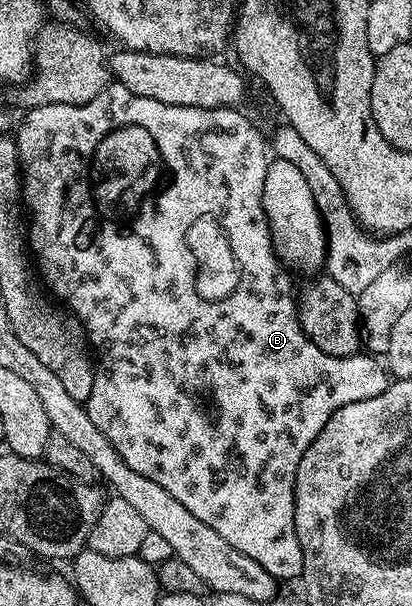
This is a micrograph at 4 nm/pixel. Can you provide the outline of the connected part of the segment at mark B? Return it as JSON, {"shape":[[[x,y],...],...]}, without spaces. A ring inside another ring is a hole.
{"shape":[[[110,83],[110,84],[107,84],[107,87],[106,87],[106,89],[105,89],[105,90],[104,90],[104,91],[100,91],[100,95],[96,95],[96,99],[92,99],[92,100],[91,100],[91,101],[89,101],[89,102],[88,102],[88,103],[84,103],[84,104],[83,104],[83,105],[45,105],[45,106],[44,106],[44,107],[36,107],[36,108],[35,108],[35,109],[32,109],[32,110],[29,110],[29,112],[27,112],[27,113],[26,113],[26,114],[25,114],[25,116],[26,116],[26,118],[24,118],[24,119],[23,119],[23,121],[22,121],[22,126],[20,126],[20,127],[19,127],[19,129],[18,129],[18,133],[17,133],[17,132],[16,132],[16,140],[17,140],[17,142],[18,142],[18,163],[19,163],[19,166],[20,166],[20,176],[21,176],[21,179],[22,179],[22,191],[21,191],[21,194],[22,194],[22,196],[23,196],[23,198],[24,198],[24,205],[25,205],[25,208],[26,208],[26,209],[27,209],[27,210],[28,210],[28,249],[29,249],[29,252],[30,252],[30,253],[31,253],[31,254],[32,254],[32,257],[33,257],[33,260],[34,260],[34,261],[35,261],[35,262],[36,262],[36,269],[37,269],[37,272],[38,272],[38,273],[39,273],[39,274],[40,274],[40,277],[41,277],[41,280],[42,280],[42,281],[43,281],[43,282],[44,282],[44,285],[45,285],[45,288],[46,288],[46,289],[47,289],[47,290],[50,290],[50,289],[54,289],[54,293],[55,293],[55,294],[54,294],[54,293],[53,293],[53,296],[54,296],[54,297],[55,297],[55,298],[57,298],[57,300],[58,300],[58,301],[59,301],[59,302],[61,302],[61,304],[62,304],[62,305],[63,305],[63,306],[65,306],[65,308],[66,308],[66,309],[67,309],[67,310],[69,310],[69,312],[70,312],[70,313],[71,313],[71,314],[73,314],[73,316],[75,316],[75,317],[77,317],[77,319],[78,319],[78,323],[79,323],[79,325],[81,325],[81,326],[82,326],[82,328],[83,328],[83,330],[84,330],[84,332],[85,332],[85,334],[86,334],[86,339],[87,339],[87,342],[88,342],[88,345],[89,345],[89,348],[90,348],[90,349],[91,349],[91,350],[92,350],[92,357],[93,357],[93,360],[94,360],[94,361],[95,361],[95,362],[96,362],[96,364],[95,364],[95,365],[94,365],[94,382],[93,382],[93,383],[92,383],[92,391],[91,391],[91,392],[90,392],[90,398],[88,398],[88,400],[87,400],[87,401],[85,401],[85,403],[84,403],[84,404],[85,404],[85,406],[86,406],[86,410],[87,410],[87,411],[88,411],[88,415],[89,415],[89,416],[90,416],[90,418],[91,418],[91,419],[92,419],[92,423],[96,423],[96,427],[100,427],[100,431],[102,431],[102,432],[103,432],[103,433],[104,433],[104,435],[105,435],[105,436],[106,436],[106,438],[107,438],[107,439],[108,439],[108,443],[112,443],[112,447],[116,447],[116,451],[117,451],[117,452],[118,452],[118,454],[119,454],[119,455],[120,455],[120,459],[124,459],[124,463],[128,463],[128,467],[132,467],[132,471],[136,471],[136,472],[137,472],[137,473],[139,473],[139,474],[140,474],[140,475],[144,475],[144,476],[145,476],[145,477],[147,477],[147,478],[148,478],[148,479],[152,479],[152,483],[160,483],[160,487],[164,487],[164,491],[168,491],[168,495],[172,495],[172,496],[173,496],[173,497],[175,497],[175,498],[176,498],[176,499],[177,499],[177,500],[178,500],[178,501],[179,501],[179,502],[180,502],[180,503],[184,503],[184,507],[188,507],[188,511],[192,511],[192,515],[196,515],[196,519],[200,519],[200,523],[208,523],[208,527],[212,527],[212,531],[216,531],[216,535],[220,535],[220,539],[224,539],[224,540],[225,540],[225,541],[227,541],[227,542],[228,542],[228,543],[232,543],[232,547],[236,547],[236,551],[240,551],[240,552],[241,552],[241,553],[243,553],[243,554],[244,554],[244,555],[248,555],[248,559],[256,559],[256,563],[260,563],[260,567],[264,567],[264,571],[268,571],[268,575],[272,575],[272,576],[273,576],[273,577],[274,577],[274,578],[276,578],[276,579],[277,579],[277,580],[278,580],[278,581],[279,581],[279,582],[282,582],[282,581],[290,581],[290,580],[292,580],[292,579],[293,579],[293,577],[294,577],[294,580],[295,580],[295,579],[298,579],[298,578],[301,578],[301,576],[302,576],[302,568],[303,568],[303,567],[304,567],[304,555],[302,555],[302,554],[301,554],[301,551],[300,551],[300,539],[299,539],[299,538],[298,538],[298,536],[297,536],[297,535],[296,535],[296,523],[295,523],[295,522],[294,522],[294,484],[295,484],[295,483],[296,483],[296,467],[300,467],[300,459],[304,459],[304,451],[308,451],[308,447],[309,447],[309,446],[310,446],[310,444],[311,444],[311,443],[312,443],[312,439],[316,439],[316,435],[320,435],[320,431],[324,431],[324,423],[328,423],[328,419],[332,419],[332,415],[333,415],[333,414],[334,414],[334,413],[335,413],[335,412],[336,412],[336,411],[340,411],[340,407],[344,407],[344,406],[345,406],[345,405],[347,405],[347,404],[348,404],[348,403],[356,403],[356,402],[357,402],[357,401],[360,401],[360,400],[362,400],[362,399],[372,399],[372,398],[373,398],[373,397],[375,397],[375,396],[376,396],[376,395],[380,395],[380,394],[381,394],[381,393],[383,393],[383,392],[384,392],[384,390],[385,390],[385,389],[386,389],[386,386],[387,386],[387,384],[388,384],[388,373],[387,373],[387,370],[386,370],[386,369],[385,369],[385,368],[383,368],[383,366],[382,366],[382,365],[381,365],[381,364],[379,364],[379,365],[380,365],[380,366],[378,366],[378,365],[377,365],[377,363],[376,363],[376,362],[374,362],[374,361],[377,361],[377,360],[375,360],[375,358],[374,358],[374,357],[373,357],[373,356],[370,356],[370,355],[365,355],[365,356],[366,356],[366,357],[362,357],[362,356],[363,356],[363,355],[355,355],[355,356],[353,356],[353,357],[333,357],[333,356],[332,356],[332,355],[328,355],[328,354],[327,354],[327,353],[325,353],[325,352],[324,352],[324,351],[320,351],[320,347],[316,347],[316,343],[312,343],[312,339],[308,339],[308,335],[307,335],[307,334],[306,334],[306,333],[305,333],[305,331],[303,331],[303,330],[302,330],[302,325],[301,325],[301,323],[300,323],[300,322],[299,322],[299,321],[298,321],[298,306],[297,306],[297,304],[296,304],[296,301],[295,301],[295,298],[293,298],[293,299],[292,299],[292,298],[290,298],[290,297],[289,297],[289,293],[290,293],[290,281],[289,281],[289,279],[288,279],[288,278],[286,278],[286,277],[285,277],[285,275],[286,275],[286,276],[287,276],[287,274],[286,274],[286,273],[285,273],[285,272],[284,272],[284,269],[283,269],[283,266],[282,266],[282,265],[281,265],[281,264],[280,264],[280,262],[279,262],[279,260],[278,260],[278,258],[277,258],[277,256],[276,256],[276,254],[275,254],[275,251],[274,251],[274,242],[273,242],[273,240],[272,240],[272,238],[271,238],[271,235],[270,235],[270,226],[269,226],[269,225],[267,225],[267,224],[266,224],[266,213],[265,213],[265,212],[263,212],[263,210],[262,210],[262,192],[263,192],[263,191],[264,191],[264,179],[265,179],[265,178],[266,178],[266,166],[267,166],[267,164],[268,164],[268,156],[267,156],[267,157],[266,157],[266,153],[267,153],[267,155],[268,155],[268,141],[267,141],[267,138],[266,138],[266,137],[264,137],[264,138],[262,138],[262,133],[261,133],[261,131],[260,131],[260,130],[258,130],[258,129],[257,129],[257,127],[256,127],[256,126],[254,126],[254,125],[253,125],[253,123],[252,123],[252,122],[250,122],[250,121],[249,121],[249,119],[248,119],[248,118],[246,118],[246,117],[245,117],[245,115],[244,115],[244,114],[242,114],[242,113],[241,113],[241,112],[242,112],[242,111],[243,111],[243,110],[242,110],[242,109],[241,109],[241,108],[238,108],[238,107],[223,107],[223,108],[220,108],[220,109],[205,109],[205,108],[204,108],[204,107],[176,107],[176,106],[175,106],[175,105],[169,105],[169,104],[168,104],[168,103],[156,103],[156,99],[144,99],[144,98],[143,98],[143,97],[141,97],[141,96],[140,96],[140,95],[132,95],[132,91],[128,91],[128,90],[127,90],[127,89],[125,89],[125,88],[124,88],[124,86],[123,86],[123,85],[119,85],[119,84],[117,84],[117,83]],[[200,217],[212,217],[212,219],[216,219],[216,221],[218,221],[218,233],[220,233],[220,237],[222,237],[222,239],[224,239],[224,241],[228,241],[228,237],[230,237],[230,235],[232,235],[232,237],[234,237],[234,247],[236,247],[236,261],[238,261],[238,265],[240,265],[240,263],[242,263],[242,265],[246,265],[246,263],[248,263],[248,261],[250,261],[250,255],[256,255],[256,257],[254,257],[254,261],[256,261],[256,263],[258,263],[258,265],[256,265],[256,271],[258,271],[258,273],[254,273],[254,275],[252,275],[252,273],[246,273],[246,281],[248,281],[248,309],[246,309],[246,303],[242,303],[242,319],[220,319],[220,317],[216,317],[216,305],[208,305],[208,307],[206,307],[206,301],[202,301],[202,299],[198,299],[198,295],[196,295],[196,291],[194,291],[194,289],[192,289],[192,285],[194,285],[194,281],[192,281],[192,269],[190,269],[190,267],[196,267],[196,265],[200,265],[200,259],[198,259],[198,253],[196,253],[196,251],[194,251],[194,255],[192,255],[192,249],[188,249],[188,245],[186,245],[186,241],[188,241],[188,231],[190,231],[190,229],[192,229],[192,225],[194,225],[194,229],[196,229],[196,225],[198,225],[198,219],[200,219]],[[240,237],[246,237],[246,241],[248,241],[248,243],[236,243],[236,241],[240,241]],[[206,315],[208,315],[208,317],[212,317],[212,323],[214,323],[214,321],[216,321],[216,319],[220,319],[220,321],[218,321],[218,325],[206,325]],[[208,387],[210,387],[210,389],[212,389],[212,391],[214,391],[214,397],[216,397],[216,403],[218,403],[218,405],[220,405],[220,407],[214,407],[214,425],[220,425],[220,427],[212,427],[212,425],[208,425],[208,421],[206,421],[206,419],[204,419],[204,417],[202,417],[202,413],[200,413],[200,409],[198,409],[198,407],[196,407],[196,397],[198,397],[198,393],[200,393],[200,391],[204,391],[204,389],[208,389]]]}

